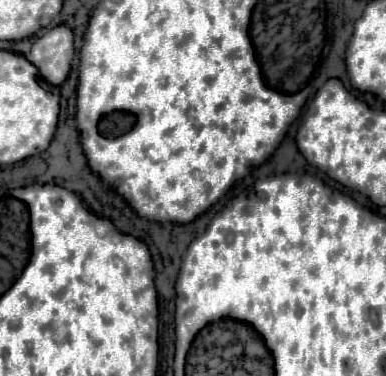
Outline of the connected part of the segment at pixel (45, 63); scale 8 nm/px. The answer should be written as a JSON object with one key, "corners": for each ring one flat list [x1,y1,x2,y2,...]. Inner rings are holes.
{"corners":[[59,24,37,38,27,54,27,58,41,70,41,76,53,86,59,86,71,70,71,60,75,54,73,38,73,30,65,24]]}

